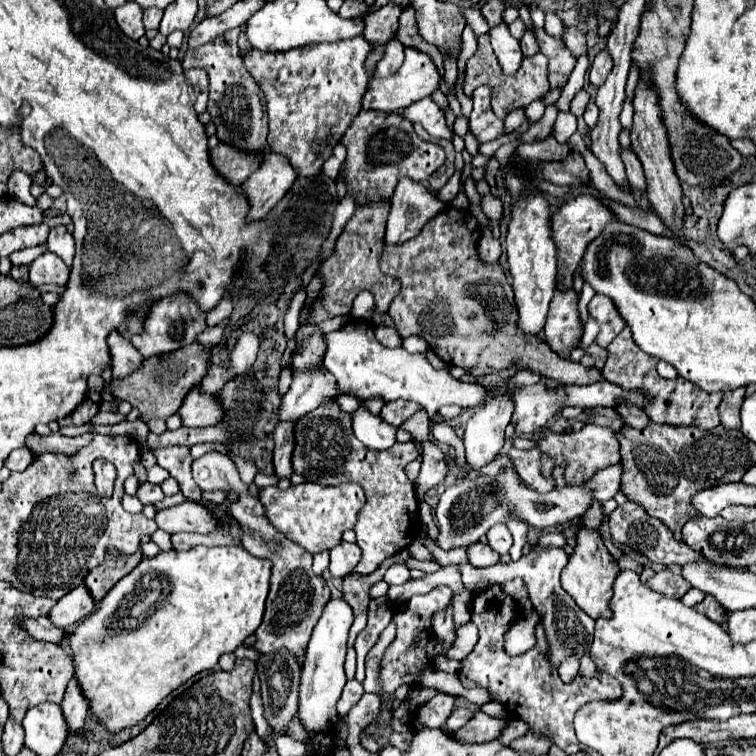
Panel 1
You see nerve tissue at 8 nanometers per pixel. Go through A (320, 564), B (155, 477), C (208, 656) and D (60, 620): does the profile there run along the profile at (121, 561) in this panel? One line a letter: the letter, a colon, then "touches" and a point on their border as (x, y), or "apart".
A: apart
B: apart
C: touches (122, 578)
D: touches (89, 591)

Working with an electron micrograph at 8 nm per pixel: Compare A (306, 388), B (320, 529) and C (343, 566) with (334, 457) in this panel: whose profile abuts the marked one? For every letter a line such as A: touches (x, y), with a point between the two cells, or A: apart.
A: touches (316, 407)
B: touches (341, 484)
C: touches (360, 557)

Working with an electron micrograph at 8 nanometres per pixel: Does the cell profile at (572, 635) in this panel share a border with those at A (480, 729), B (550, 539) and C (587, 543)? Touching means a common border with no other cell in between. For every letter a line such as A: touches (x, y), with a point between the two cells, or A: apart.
A: apart
B: touches (547, 547)
C: touches (570, 594)

